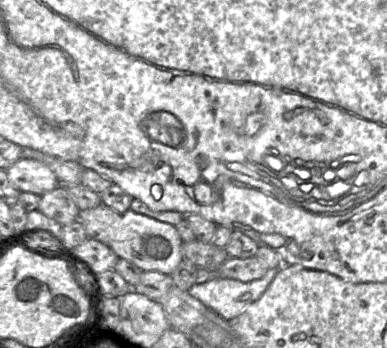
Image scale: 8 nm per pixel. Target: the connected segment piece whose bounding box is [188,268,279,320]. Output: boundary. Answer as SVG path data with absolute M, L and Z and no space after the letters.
M279 268L268 269L262 278L249 282L212 276L204 283L194 284L188 293L221 318L231 320L262 296L278 272Z

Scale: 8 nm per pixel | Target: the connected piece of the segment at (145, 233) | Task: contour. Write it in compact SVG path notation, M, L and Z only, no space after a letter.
M101 204L79 212L78 221L83 225L88 238L109 246L119 258L126 259L142 271L158 271L171 274L183 260L182 240L174 225L164 223L132 211L116 212Z

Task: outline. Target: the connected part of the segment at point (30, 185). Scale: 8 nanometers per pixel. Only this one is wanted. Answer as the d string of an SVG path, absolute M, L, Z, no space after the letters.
M22 157L6 169L9 182L20 192L42 196L54 190L60 182L54 172L43 162Z

